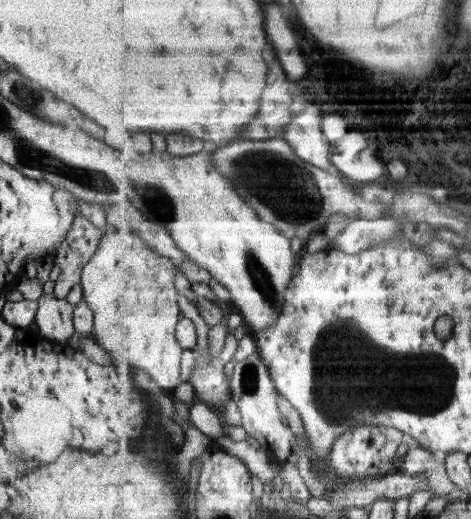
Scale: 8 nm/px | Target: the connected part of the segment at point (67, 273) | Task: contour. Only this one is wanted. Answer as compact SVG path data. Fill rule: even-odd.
M76 216L65 240L54 251L54 264L62 270L55 282L53 296L66 299L70 290L81 282L81 271L92 258L104 234L102 224L92 225L86 217Z

